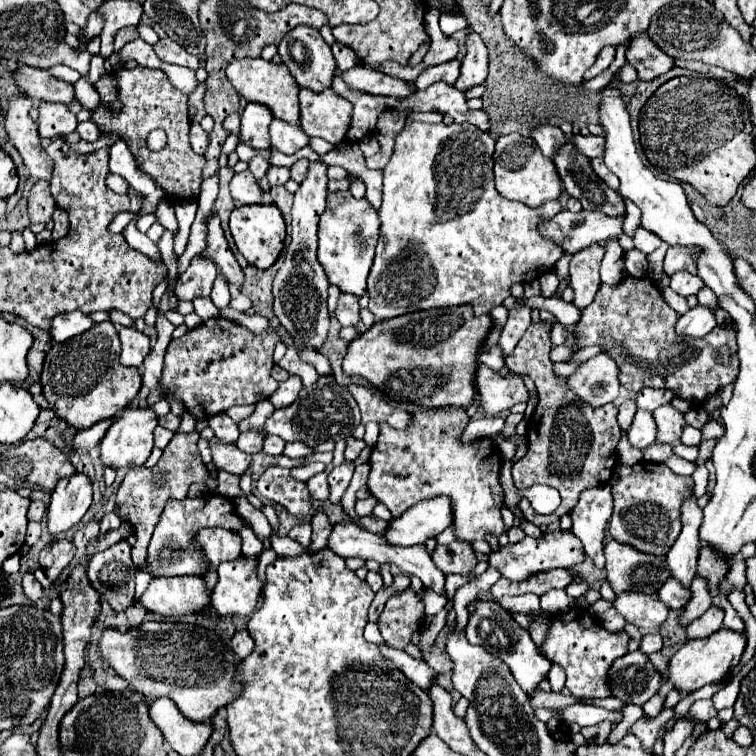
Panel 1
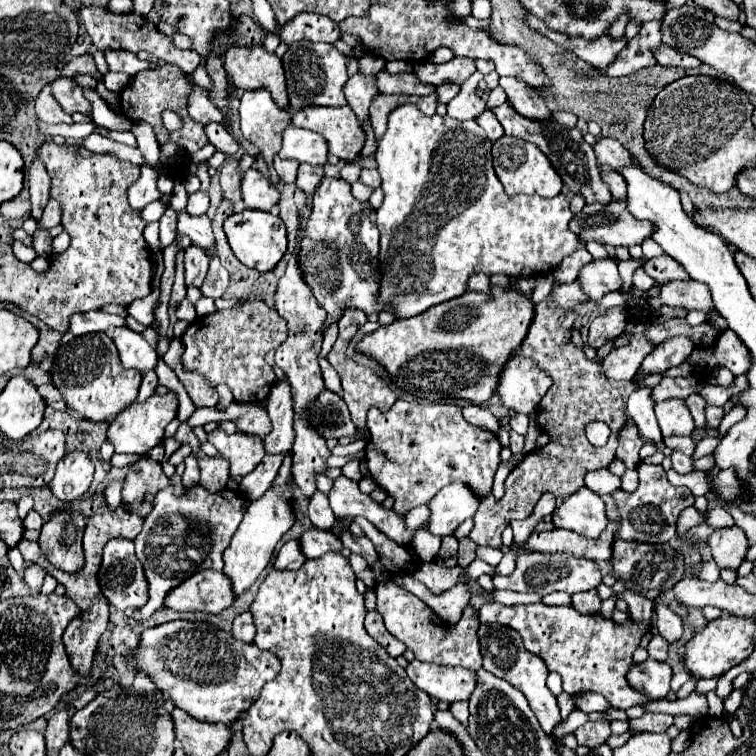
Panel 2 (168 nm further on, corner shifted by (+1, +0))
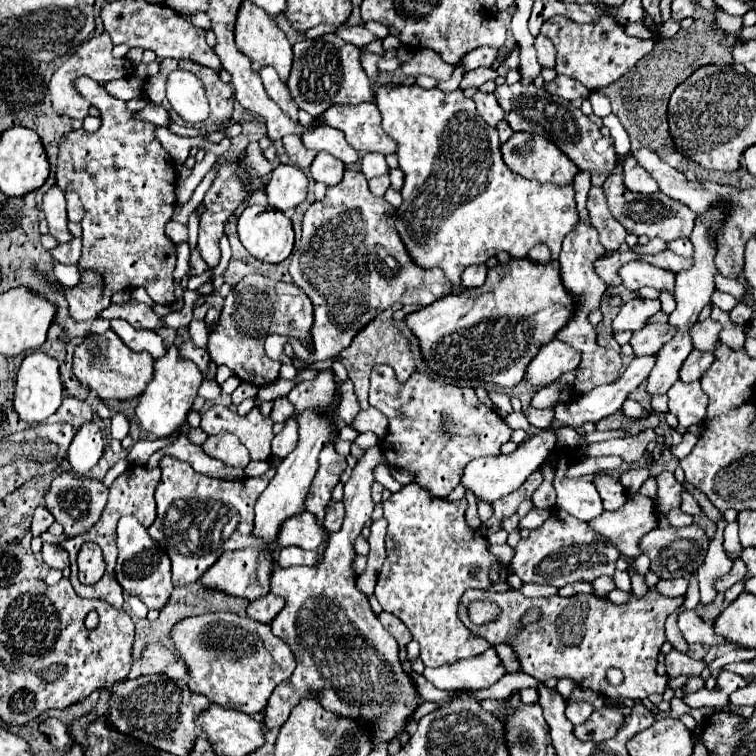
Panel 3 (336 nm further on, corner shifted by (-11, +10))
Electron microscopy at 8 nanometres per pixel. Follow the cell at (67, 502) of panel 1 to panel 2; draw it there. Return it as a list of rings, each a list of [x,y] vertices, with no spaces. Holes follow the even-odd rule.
[[[70,451],[56,465],[50,489],[62,501],[80,499],[88,491],[92,475],[94,475],[94,463],[90,461],[90,457],[80,451]]]

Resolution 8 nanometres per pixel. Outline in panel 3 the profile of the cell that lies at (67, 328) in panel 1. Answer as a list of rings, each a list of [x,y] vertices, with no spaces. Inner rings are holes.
[[[134,299],[124,303],[124,305],[112,303],[108,309],[100,311],[100,319],[108,319],[108,321],[112,321],[112,319],[126,319],[138,329],[158,329],[158,327],[162,327],[160,317],[148,305],[138,303]]]

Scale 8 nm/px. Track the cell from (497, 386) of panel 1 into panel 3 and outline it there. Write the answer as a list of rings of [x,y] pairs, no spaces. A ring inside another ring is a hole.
[[[552,339],[550,343],[542,345],[538,355],[530,361],[524,379],[534,387],[548,385],[560,375],[574,371],[578,363],[580,363],[580,353],[576,349],[558,339]]]

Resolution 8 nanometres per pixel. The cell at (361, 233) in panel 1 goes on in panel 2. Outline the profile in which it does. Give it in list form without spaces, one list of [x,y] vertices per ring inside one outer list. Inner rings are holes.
[[[324,177],[314,193],[314,207],[306,221],[298,251],[298,267],[304,271],[304,281],[312,289],[320,307],[326,309],[322,331],[326,331],[328,325],[338,323],[346,309],[360,309],[366,315],[390,311],[386,305],[378,303],[378,243],[380,235],[376,229],[376,211],[370,203],[354,199],[350,183]]]

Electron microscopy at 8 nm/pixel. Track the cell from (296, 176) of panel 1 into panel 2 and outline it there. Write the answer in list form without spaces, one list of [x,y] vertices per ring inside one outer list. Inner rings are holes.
[[[302,163],[302,165],[300,165],[300,169],[298,169],[296,187],[300,187],[300,189],[302,189],[302,191],[306,191],[306,193],[314,193],[314,191],[316,191],[316,187],[320,185],[322,177],[324,177],[324,167]]]

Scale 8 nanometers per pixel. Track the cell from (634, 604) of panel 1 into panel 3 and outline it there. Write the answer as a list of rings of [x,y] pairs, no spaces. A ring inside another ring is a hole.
[[[686,609],[678,615],[678,627],[680,631],[684,633],[684,639],[688,643],[706,643],[706,645],[724,645],[726,641],[722,637],[718,637],[714,633],[714,629],[710,625],[706,625],[698,615],[696,611],[692,609]]]

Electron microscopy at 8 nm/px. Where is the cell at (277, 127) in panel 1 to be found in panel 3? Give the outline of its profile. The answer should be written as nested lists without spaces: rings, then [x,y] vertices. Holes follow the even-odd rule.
[[[318,125],[314,129],[304,131],[302,143],[304,143],[304,147],[314,149],[314,151],[326,151],[346,165],[358,161],[358,153],[346,143],[344,133],[334,127],[328,127],[328,125]]]

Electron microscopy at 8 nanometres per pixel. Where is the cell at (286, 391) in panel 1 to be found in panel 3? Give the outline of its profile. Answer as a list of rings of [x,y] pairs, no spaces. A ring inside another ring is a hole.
[[[290,417],[290,419],[284,423],[284,429],[272,439],[272,455],[284,459],[284,457],[296,447],[296,441],[298,441],[296,419]]]

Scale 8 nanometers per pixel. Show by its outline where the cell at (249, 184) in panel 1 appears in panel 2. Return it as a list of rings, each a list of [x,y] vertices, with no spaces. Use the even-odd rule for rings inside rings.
[[[248,169],[242,179],[242,199],[246,203],[246,209],[270,211],[278,203],[280,191],[260,171]]]

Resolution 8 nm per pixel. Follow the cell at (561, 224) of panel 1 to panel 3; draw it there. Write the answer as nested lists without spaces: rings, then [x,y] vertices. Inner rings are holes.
[[[612,173],[604,183],[604,195],[608,201],[608,209],[616,221],[620,221],[628,231],[636,235],[648,235],[648,237],[660,237],[664,241],[672,241],[676,237],[690,237],[696,221],[696,213],[690,211],[684,203],[672,201],[668,195],[656,191],[652,195],[644,193],[632,193],[624,187],[622,175]]]

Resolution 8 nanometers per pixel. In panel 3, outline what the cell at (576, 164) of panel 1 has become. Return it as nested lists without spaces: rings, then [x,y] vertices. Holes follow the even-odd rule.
[[[520,83],[498,85],[494,95],[500,107],[504,109],[504,119],[510,123],[514,131],[528,131],[528,133],[538,133],[542,137],[548,137],[548,141],[552,141],[560,151],[564,151],[568,159],[582,171],[592,171],[592,173],[614,171],[616,167],[614,141],[610,137],[602,137],[596,123],[592,123],[572,101],[564,101],[562,97],[550,95],[548,91],[536,85],[522,87]]]

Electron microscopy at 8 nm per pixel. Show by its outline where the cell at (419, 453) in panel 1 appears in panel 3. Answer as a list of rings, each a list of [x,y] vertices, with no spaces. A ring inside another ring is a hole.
[[[376,365],[372,369],[370,405],[380,409],[388,419],[388,433],[380,443],[386,463],[394,469],[404,469],[412,473],[414,481],[436,497],[446,497],[458,485],[464,465],[474,459],[474,451],[478,451],[478,455],[498,457],[500,447],[512,437],[512,429],[504,423],[504,419],[496,411],[488,409],[478,401],[472,387],[444,385],[432,381],[422,373],[414,373],[406,383],[398,383],[392,367],[388,369],[388,365]]]

